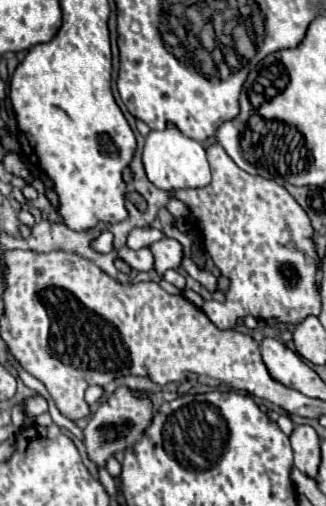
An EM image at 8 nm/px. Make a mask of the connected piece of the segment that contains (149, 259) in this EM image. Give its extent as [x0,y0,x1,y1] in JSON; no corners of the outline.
[117,245,153,271]

